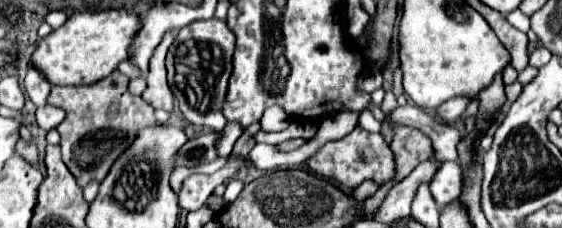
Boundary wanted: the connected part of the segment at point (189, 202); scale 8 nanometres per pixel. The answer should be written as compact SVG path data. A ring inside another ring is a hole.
M230 158L230 162L218 170L216 174L192 174L184 180L184 186L178 194L180 200L180 208L184 210L198 210L204 206L206 198L214 192L214 188L222 182L226 182L232 174L236 174L238 170L244 168L244 160L242 158Z

